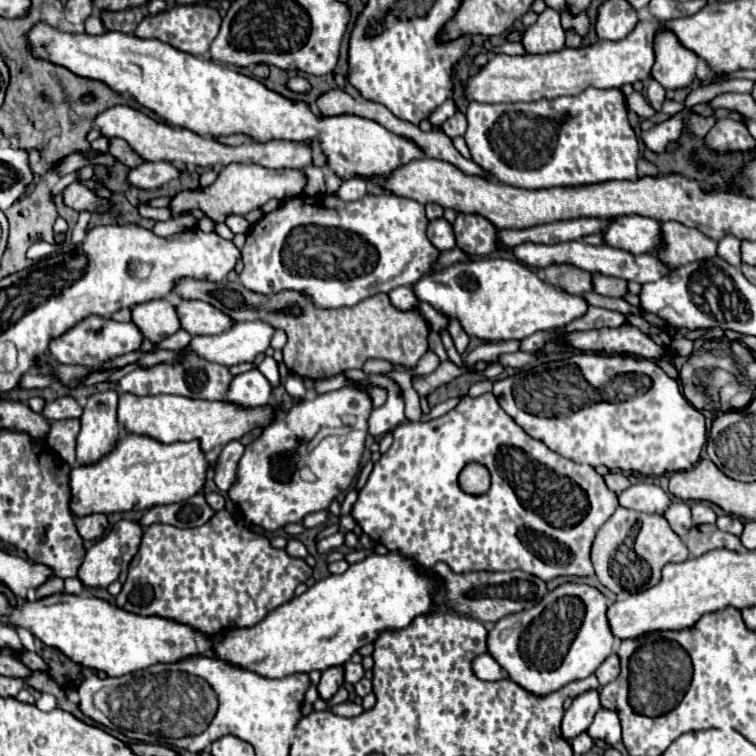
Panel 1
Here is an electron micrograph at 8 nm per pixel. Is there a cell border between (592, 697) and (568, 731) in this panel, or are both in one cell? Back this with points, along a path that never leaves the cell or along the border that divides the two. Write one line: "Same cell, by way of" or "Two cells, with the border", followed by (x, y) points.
Same cell, by way of (578, 716)

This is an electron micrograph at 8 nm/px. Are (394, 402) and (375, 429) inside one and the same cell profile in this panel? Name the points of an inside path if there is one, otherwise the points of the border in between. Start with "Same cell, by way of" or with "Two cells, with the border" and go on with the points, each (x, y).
Same cell, by way of (384, 413)

